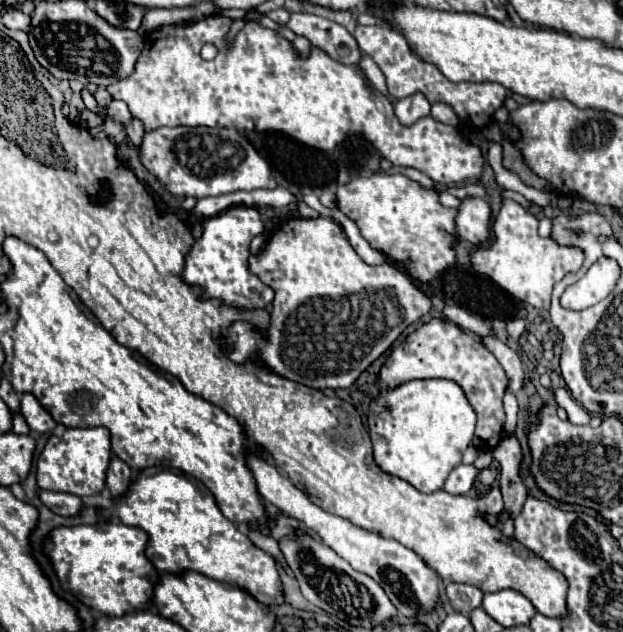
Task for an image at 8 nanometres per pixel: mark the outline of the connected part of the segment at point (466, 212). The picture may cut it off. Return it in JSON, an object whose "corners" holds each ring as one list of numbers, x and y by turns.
{"corners":[[468,197,458,207,456,217,456,229,458,235,474,245,480,245,490,239,492,229,492,209,488,201,480,197]]}

